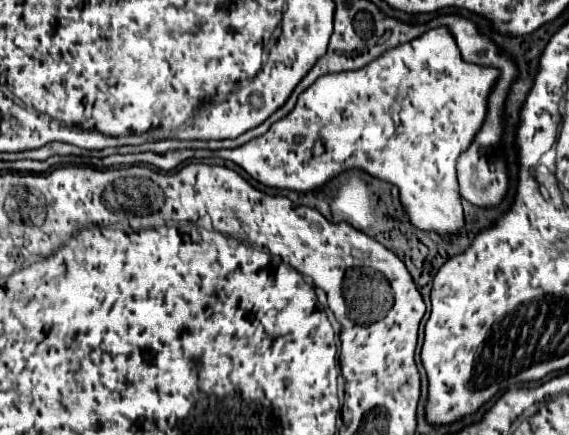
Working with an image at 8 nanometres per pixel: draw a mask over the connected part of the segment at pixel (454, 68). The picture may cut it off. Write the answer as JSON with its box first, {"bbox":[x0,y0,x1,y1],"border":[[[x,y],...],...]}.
{"bbox":[89,29,499,241],"border":[[[429,29],[417,39],[403,43],[399,47],[387,49],[375,61],[353,71],[341,71],[319,77],[303,95],[299,95],[295,109],[271,125],[271,129],[257,139],[223,151],[193,151],[181,149],[157,155],[157,153],[139,153],[139,155],[111,155],[104,159],[93,158],[89,165],[107,169],[115,165],[153,165],[161,171],[171,171],[177,165],[191,157],[221,157],[243,167],[257,183],[271,189],[289,189],[289,191],[311,191],[325,185],[329,179],[337,177],[347,169],[361,169],[371,177],[389,181],[399,187],[399,201],[409,223],[421,231],[435,231],[445,241],[451,241],[465,227],[463,197],[457,181],[457,159],[475,135],[481,131],[489,95],[499,79],[499,71],[493,67],[483,67],[467,63],[461,59],[455,37],[449,29]]]}

